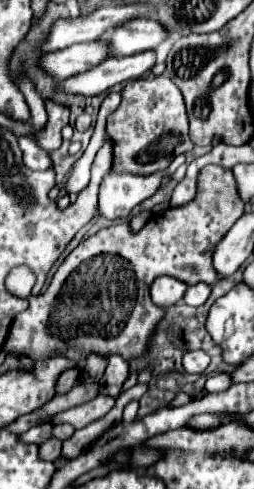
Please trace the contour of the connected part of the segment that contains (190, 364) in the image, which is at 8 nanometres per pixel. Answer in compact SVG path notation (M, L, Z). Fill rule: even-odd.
M193 350L183 356L183 368L189 374L203 374L209 366L209 356L203 350Z

